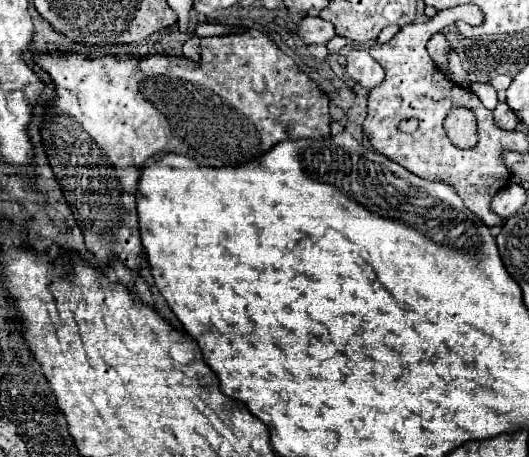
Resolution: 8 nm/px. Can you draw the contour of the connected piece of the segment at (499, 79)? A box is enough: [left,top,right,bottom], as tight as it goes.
[490,76,512,102]

